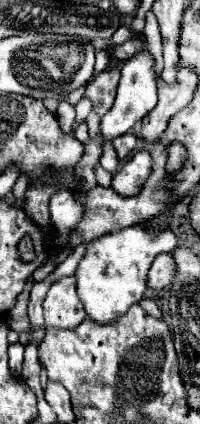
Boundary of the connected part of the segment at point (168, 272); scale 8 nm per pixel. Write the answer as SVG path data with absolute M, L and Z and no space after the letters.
M160 254L156 256L156 260L152 262L152 268L148 270L148 278L146 284L152 290L160 290L164 286L168 286L172 282L174 276L174 268L172 268L172 256L170 254Z

